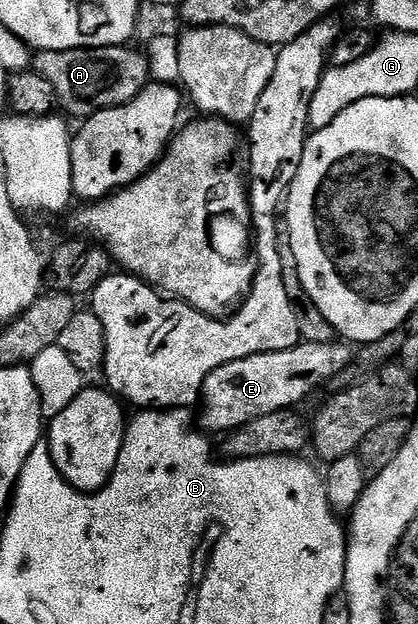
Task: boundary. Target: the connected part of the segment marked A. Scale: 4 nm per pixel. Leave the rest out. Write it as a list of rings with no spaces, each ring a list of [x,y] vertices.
[[[122,45],[120,47],[80,47],[70,51],[37,51],[33,57],[31,69],[55,88],[57,102],[62,108],[66,107],[73,115],[88,117],[105,107],[127,105],[127,101],[134,99],[141,90],[149,86],[151,82],[149,60],[142,52],[140,55],[131,48],[132,46]]]

